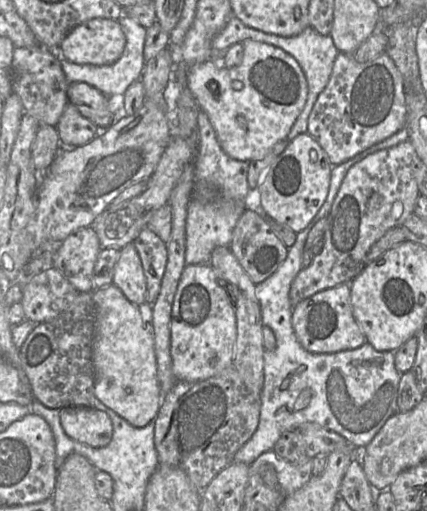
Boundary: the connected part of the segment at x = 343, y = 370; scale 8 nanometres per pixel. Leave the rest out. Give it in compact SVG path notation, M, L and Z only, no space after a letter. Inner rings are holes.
M407 127L386 138L385 140L374 144L363 152L357 154L346 162L334 165L331 170L331 180L328 195L305 229L296 233L296 240L293 246L288 248L287 257L279 268L270 277L259 283L255 287L255 296L259 301L262 323L269 327L276 338L276 347L274 350L264 350L264 383L261 392L261 407L259 423L252 437L235 453L233 462L242 462L250 465L262 453L271 451L279 437L286 431L297 430L305 423L314 423L324 429L333 431L344 437L355 449L356 456L360 456L363 449L372 441L377 432L382 428L385 422L398 411L397 396L401 374L394 364L394 352L377 351L371 344L365 342L356 349L344 350L336 353L311 353L303 348L298 341L292 326L292 305L290 303L289 292L294 278L302 269L301 260L304 252L304 246L307 236L320 219L326 217L332 207L335 196L341 186L341 183L351 166L362 160L367 155L378 150L393 147L401 142L408 140ZM303 390L311 391L311 399L308 406L302 410L295 411L294 404L297 397Z

